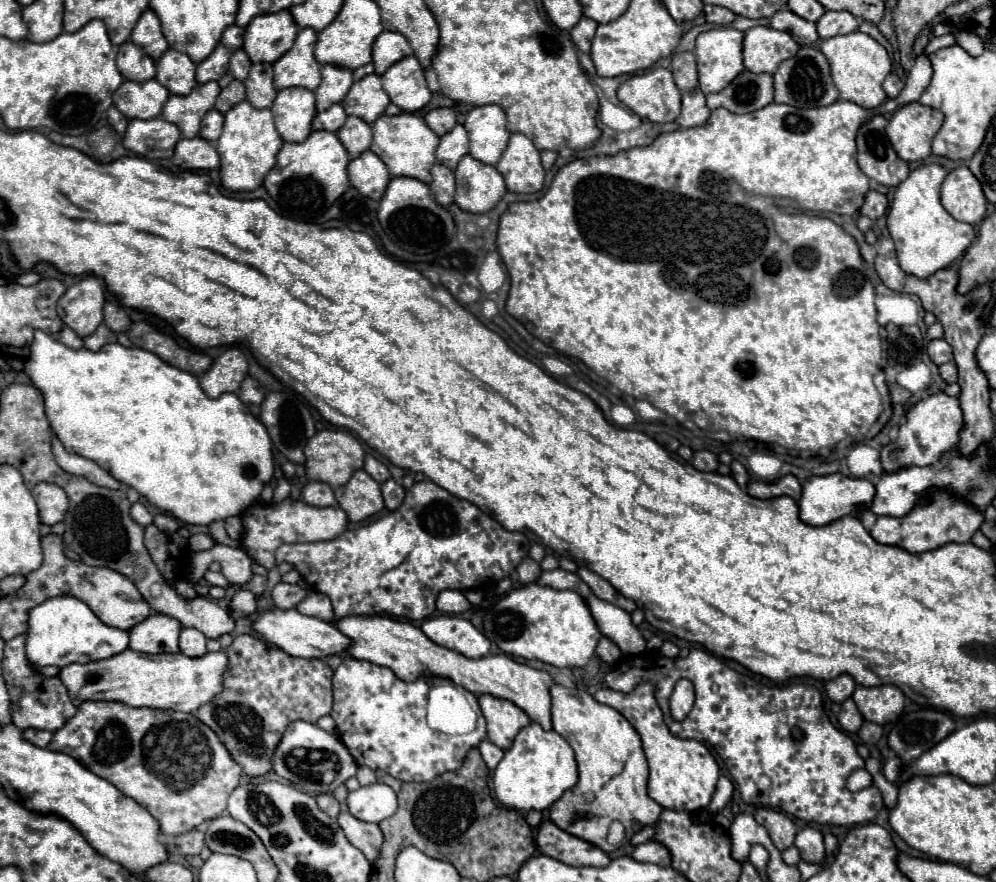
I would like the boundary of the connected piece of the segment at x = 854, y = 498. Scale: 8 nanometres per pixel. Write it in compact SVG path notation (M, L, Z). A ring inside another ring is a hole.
M842 473L826 477L810 477L802 483L802 497L798 501L800 519L806 525L828 525L846 515L858 515L856 505L868 505L872 501L874 485L868 479L854 479Z

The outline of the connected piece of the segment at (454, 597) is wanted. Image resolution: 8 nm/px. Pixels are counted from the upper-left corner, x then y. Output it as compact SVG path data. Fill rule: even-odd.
M444 591L438 595L436 599L436 609L442 613L464 613L468 607L468 603L464 601L462 591Z

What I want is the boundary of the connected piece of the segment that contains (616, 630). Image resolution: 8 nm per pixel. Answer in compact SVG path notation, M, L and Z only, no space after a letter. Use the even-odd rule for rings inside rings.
M588 595L586 601L602 635L612 639L624 655L638 655L646 649L644 637L640 635L640 631L636 629L636 625L624 609L608 601L602 601L596 595Z

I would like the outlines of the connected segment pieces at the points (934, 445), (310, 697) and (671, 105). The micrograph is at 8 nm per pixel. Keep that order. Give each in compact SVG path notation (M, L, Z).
M936 393L936 395L930 395L922 401L918 401L908 411L908 421L906 421L906 425L900 427L898 439L880 451L884 471L896 471L896 469L902 469L908 465L922 465L922 467L936 465L936 461L940 459L942 453L946 453L948 449L958 445L962 427L964 427L964 417L962 417L958 397L950 397L946 393Z
M256 635L236 637L226 651L230 665L224 675L224 691L216 701L202 705L196 715L224 741L246 775L256 779L272 769L272 753L290 721L318 721L332 711L334 671L322 659L292 657Z
M664 67L630 77L618 89L618 99L644 121L668 123L680 115L680 89Z

